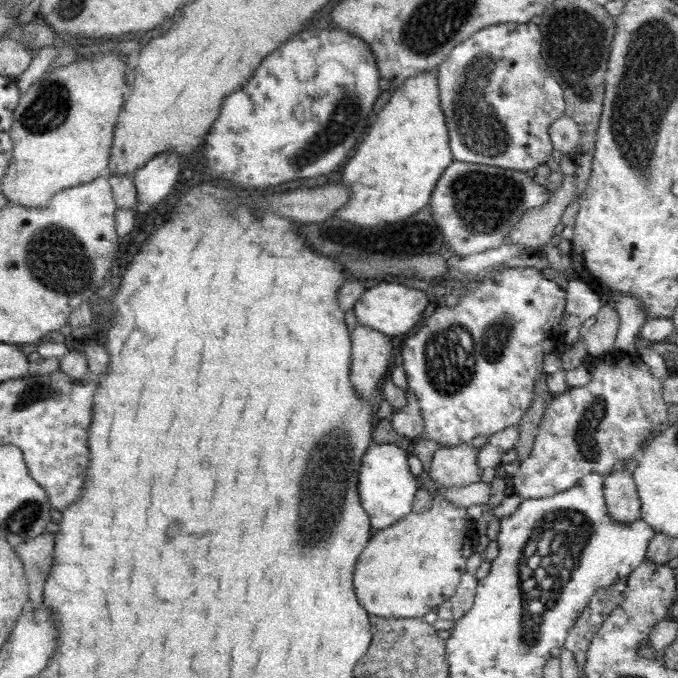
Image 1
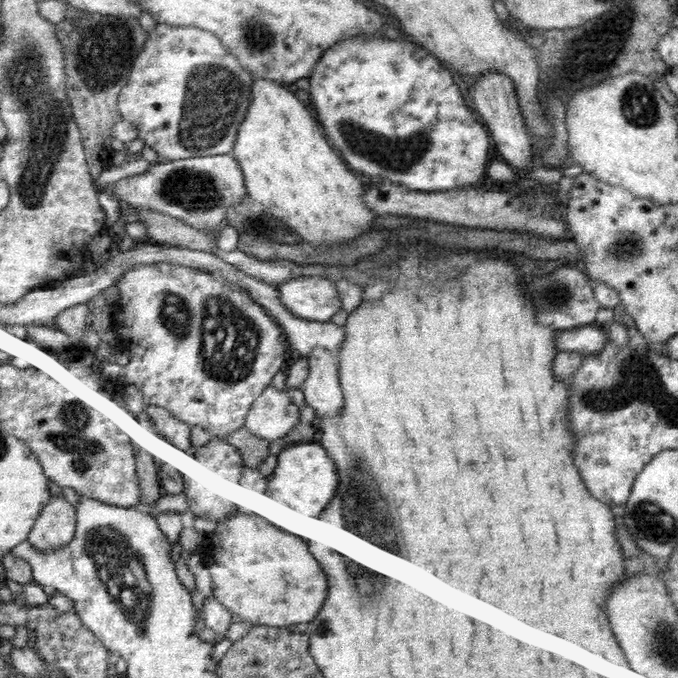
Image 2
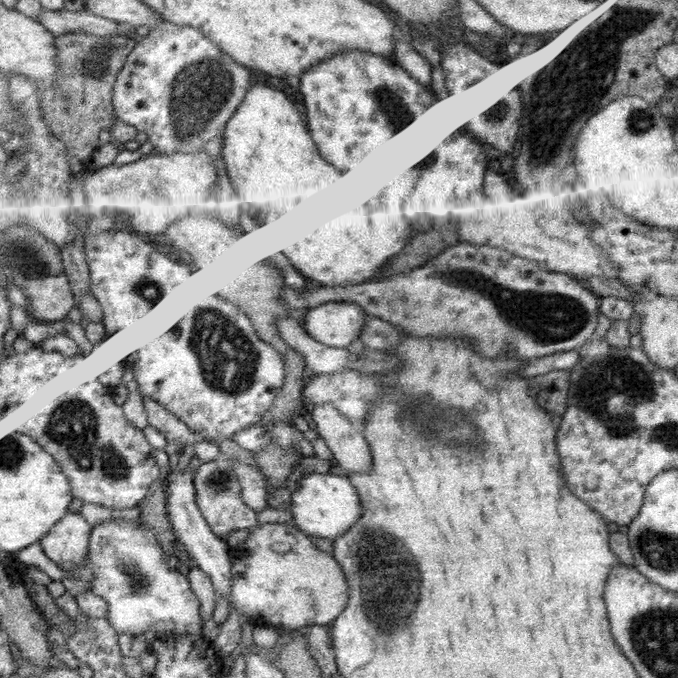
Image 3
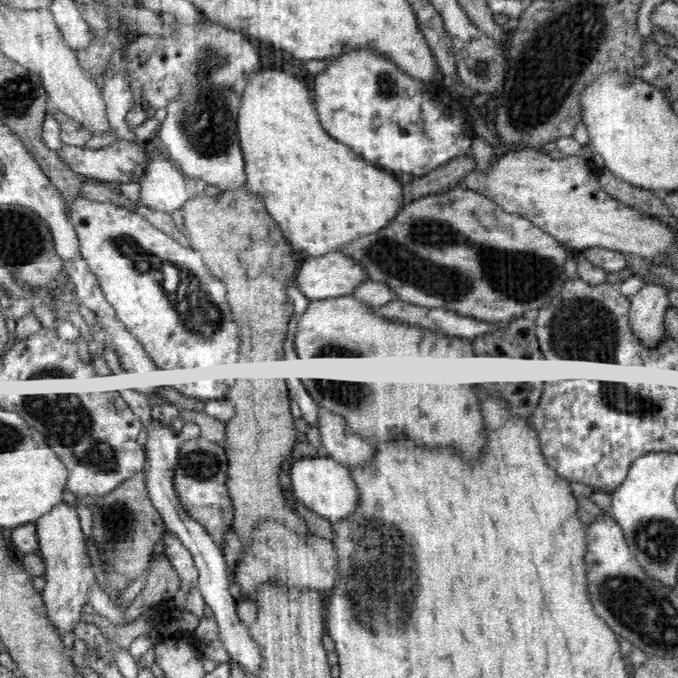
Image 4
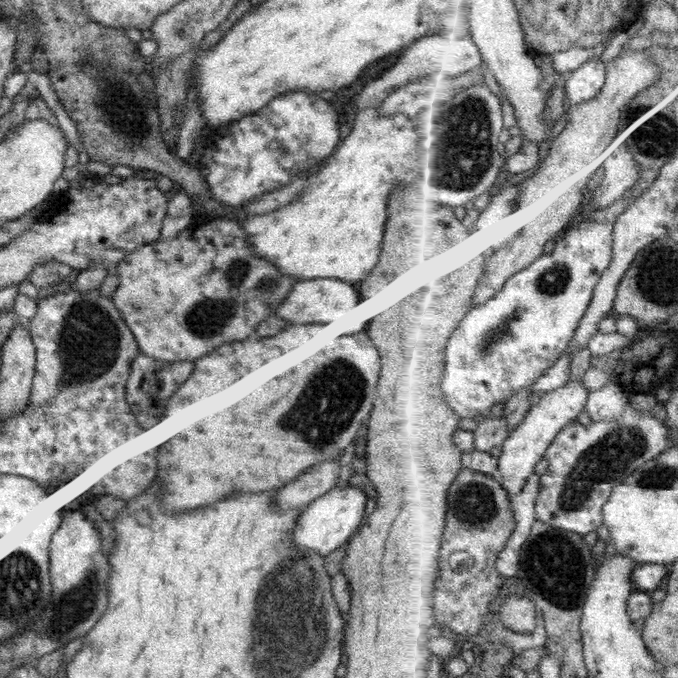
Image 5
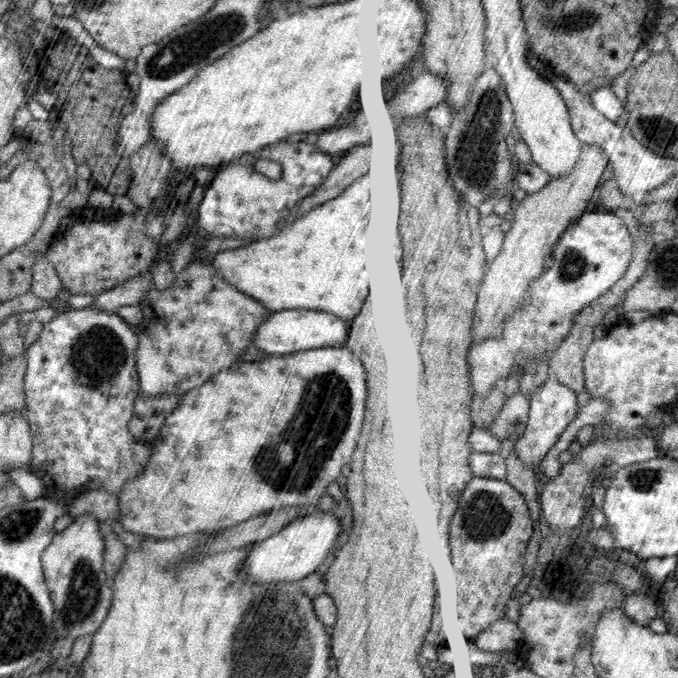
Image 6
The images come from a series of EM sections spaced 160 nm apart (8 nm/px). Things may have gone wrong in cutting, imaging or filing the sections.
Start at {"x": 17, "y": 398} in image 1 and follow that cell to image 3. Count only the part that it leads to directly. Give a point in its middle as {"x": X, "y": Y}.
{"x": 625, "y": 422}

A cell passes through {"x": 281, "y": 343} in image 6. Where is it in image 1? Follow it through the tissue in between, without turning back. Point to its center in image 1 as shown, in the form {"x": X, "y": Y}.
{"x": 389, "y": 308}

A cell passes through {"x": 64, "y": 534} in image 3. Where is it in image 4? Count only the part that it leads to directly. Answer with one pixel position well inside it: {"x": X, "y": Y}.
{"x": 61, "y": 544}

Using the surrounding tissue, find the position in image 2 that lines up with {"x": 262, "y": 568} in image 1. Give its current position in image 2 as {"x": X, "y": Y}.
{"x": 420, "y": 559}

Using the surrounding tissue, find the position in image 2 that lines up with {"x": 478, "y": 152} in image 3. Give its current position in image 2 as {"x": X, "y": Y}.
{"x": 480, "y": 133}

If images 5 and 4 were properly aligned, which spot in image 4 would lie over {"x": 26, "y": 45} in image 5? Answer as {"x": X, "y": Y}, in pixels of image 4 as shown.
{"x": 638, "y": 16}

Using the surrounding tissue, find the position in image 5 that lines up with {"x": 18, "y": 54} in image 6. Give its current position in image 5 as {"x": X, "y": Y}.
{"x": 24, "y": 26}

